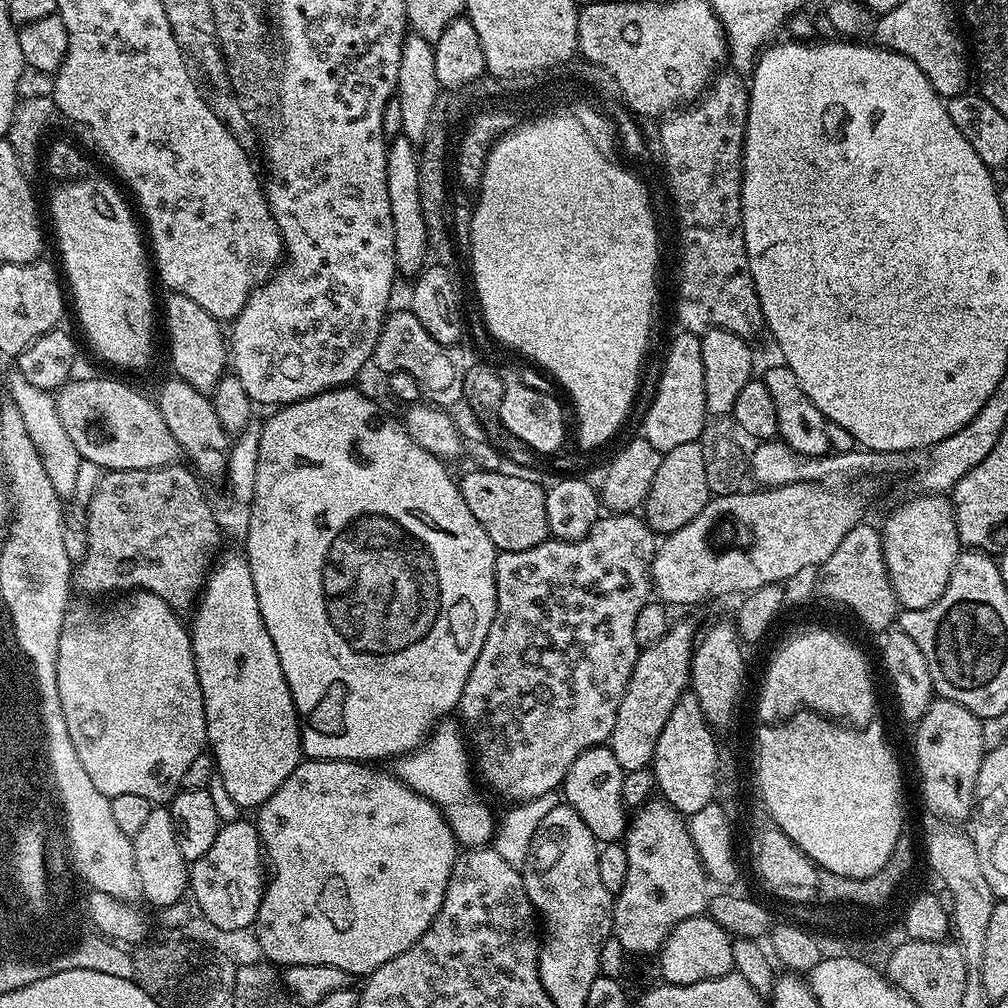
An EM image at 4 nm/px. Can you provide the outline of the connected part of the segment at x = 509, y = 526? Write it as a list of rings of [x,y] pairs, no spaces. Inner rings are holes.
[[[473,470],[464,477],[459,477],[460,493],[470,506],[470,514],[478,518],[482,530],[490,534],[490,542],[500,552],[517,552],[530,550],[543,540],[549,539],[550,533],[546,522],[546,491],[545,485],[531,480],[531,475],[515,476],[515,471],[483,471]]]

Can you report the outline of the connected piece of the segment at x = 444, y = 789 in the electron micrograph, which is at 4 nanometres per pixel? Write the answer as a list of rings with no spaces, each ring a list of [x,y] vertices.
[[[452,718],[441,719],[423,743],[405,752],[395,761],[394,775],[440,809],[440,813],[452,828],[452,833],[456,835],[457,845],[465,849],[478,848],[487,845],[493,839],[498,820],[497,817],[492,817],[491,810],[480,801],[474,768],[470,763],[470,748],[462,735],[461,725],[455,719],[448,719]]]

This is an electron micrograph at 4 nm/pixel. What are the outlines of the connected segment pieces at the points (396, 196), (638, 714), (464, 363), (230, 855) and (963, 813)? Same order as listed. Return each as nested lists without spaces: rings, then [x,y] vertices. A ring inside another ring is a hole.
[[[402,135],[388,144],[388,165],[386,166],[386,186],[390,194],[390,210],[394,218],[394,254],[396,270],[401,277],[415,278],[424,271],[430,256],[428,231],[422,214],[422,202],[418,188],[420,162],[418,148],[407,136]]]
[[[680,620],[677,624],[675,621],[663,638],[645,647],[637,655],[636,665],[626,686],[626,694],[618,706],[618,718],[614,718],[614,730],[610,737],[614,758],[618,758],[618,766],[622,766],[625,772],[642,770],[651,765],[654,746],[658,746],[658,734],[662,734],[662,726],[666,726],[670,710],[674,710],[678,698],[689,687],[692,653],[697,636],[698,632],[686,621]]]
[[[394,308],[385,316],[383,330],[379,334],[372,360],[384,374],[409,372],[419,382],[421,391],[426,396],[429,395],[435,405],[451,408],[450,406],[463,401],[465,377],[474,366],[471,352],[464,347],[436,342],[426,333],[426,328],[411,309]]]
[[[251,819],[221,823],[218,838],[214,838],[210,850],[190,864],[190,896],[196,899],[200,907],[199,915],[218,930],[253,927],[265,887],[266,868],[262,863],[260,831]]]
[[[936,698],[915,728],[916,768],[920,771],[925,806],[940,822],[967,821],[976,802],[976,779],[986,751],[985,721],[966,710],[966,706],[958,706],[958,702]]]

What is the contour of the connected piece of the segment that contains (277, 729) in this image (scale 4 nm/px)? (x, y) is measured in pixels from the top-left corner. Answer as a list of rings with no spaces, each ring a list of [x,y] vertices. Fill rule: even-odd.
[[[243,555],[228,556],[217,564],[215,561],[195,612],[196,617],[192,624],[190,623],[190,635],[196,655],[198,682],[204,695],[208,723],[207,747],[210,749],[219,780],[224,783],[236,804],[242,810],[256,810],[268,801],[270,794],[274,794],[274,790],[278,790],[278,786],[282,786],[282,782],[290,778],[290,774],[299,766],[302,759],[302,720],[290,694],[286,674],[282,674],[278,650],[262,622],[258,594],[254,590],[254,578]]]

